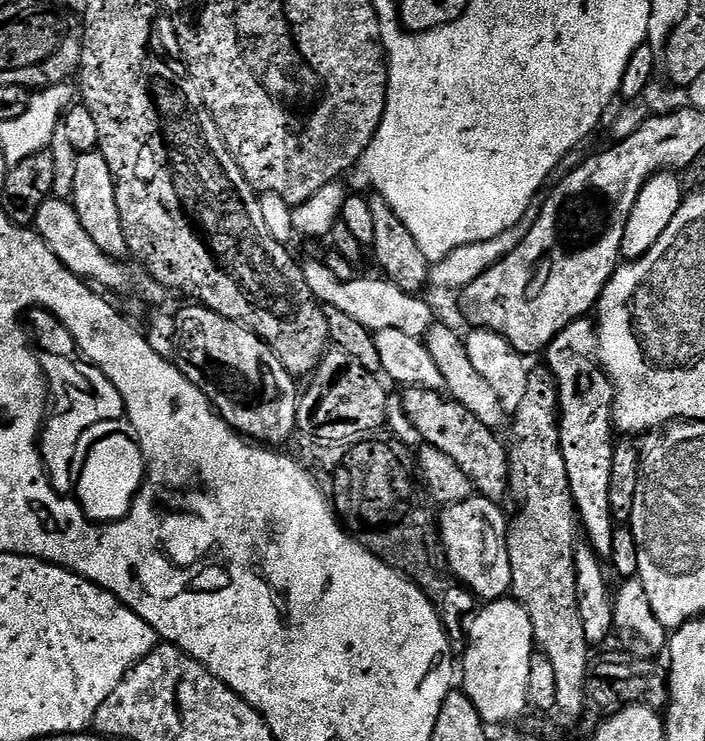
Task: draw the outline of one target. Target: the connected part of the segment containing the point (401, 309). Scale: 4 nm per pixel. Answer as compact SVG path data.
M316 260L310 261L309 264L305 263L303 269L306 286L310 286L310 290L321 305L342 310L342 314L350 314L354 322L362 322L362 326L366 326L373 334L382 330L402 330L402 334L424 338L434 325L431 306L426 301L420 300L424 298L402 291L387 278L372 280L369 284L360 284L361 282L347 284L334 278L334 274L330 274L327 263L320 261L319 264Z

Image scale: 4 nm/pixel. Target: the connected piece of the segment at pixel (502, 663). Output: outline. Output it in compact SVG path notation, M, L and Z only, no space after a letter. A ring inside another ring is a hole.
M505 598L485 603L471 617L468 648L462 657L462 690L470 702L474 702L485 725L508 724L511 720L518 719L523 712L529 711L528 679L533 655L534 637L530 614L519 600Z

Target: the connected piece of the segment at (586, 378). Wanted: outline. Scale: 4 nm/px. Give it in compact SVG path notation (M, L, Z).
M588 318L575 320L552 339L546 349L546 367L556 379L560 394L560 445L562 456L566 458L566 478L570 478L570 494L576 503L578 524L583 535L584 532L588 535L586 543L596 555L608 558L612 555L618 527L610 506L610 476L618 447L612 419L616 390L600 363L600 334L597 325L590 321Z

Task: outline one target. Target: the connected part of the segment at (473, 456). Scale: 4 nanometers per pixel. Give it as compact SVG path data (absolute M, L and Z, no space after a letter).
M408 386L403 389L403 392L404 413L414 422L421 441L442 450L442 454L447 454L452 461L457 463L465 471L466 478L470 478L473 489L479 495L485 496L495 504L507 505L510 500L510 485L508 483L510 452L505 441L503 444L496 437L499 435L493 429L483 425L466 406L460 405L443 391L435 388Z

